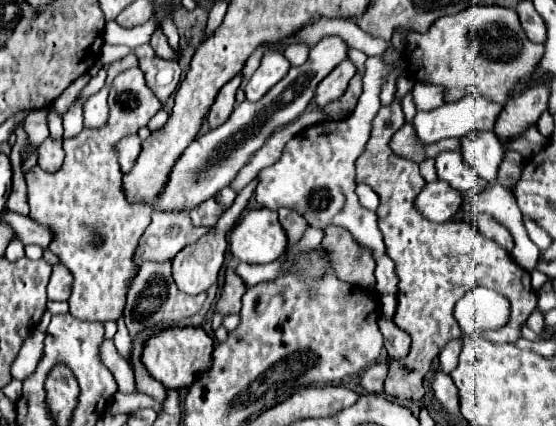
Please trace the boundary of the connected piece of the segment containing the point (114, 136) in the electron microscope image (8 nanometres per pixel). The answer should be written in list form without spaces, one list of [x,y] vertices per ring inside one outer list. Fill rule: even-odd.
[[[139,67],[127,69],[115,77],[109,89],[109,119],[99,129],[85,127],[79,135],[71,139],[63,139],[65,149],[65,161],[57,173],[45,173],[40,167],[35,166],[27,175],[27,201],[31,207],[29,217],[37,221],[39,225],[45,225],[51,231],[51,243],[49,249],[59,257],[59,261],[71,271],[73,285],[71,285],[71,297],[69,297],[69,313],[81,321],[117,321],[123,315],[125,305],[125,289],[129,277],[133,277],[133,251],[137,247],[137,241],[145,227],[151,223],[151,205],[147,203],[131,203],[127,201],[127,193],[123,187],[123,173],[119,169],[117,157],[113,157],[113,145],[125,137],[137,133],[141,127],[149,123],[149,119],[161,109],[161,103],[153,95],[153,91],[147,87],[143,71]],[[99,231],[105,239],[103,247],[93,247],[91,237]]]

